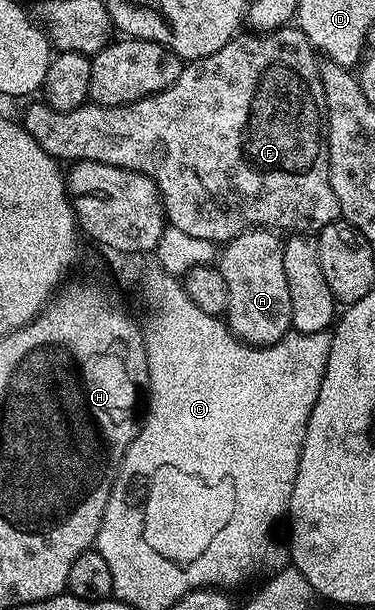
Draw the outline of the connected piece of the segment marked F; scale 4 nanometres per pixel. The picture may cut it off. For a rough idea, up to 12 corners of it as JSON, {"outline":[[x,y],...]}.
{"outline":[[239,32],[176,84],[20,125],[225,244],[340,218],[316,51]]}

